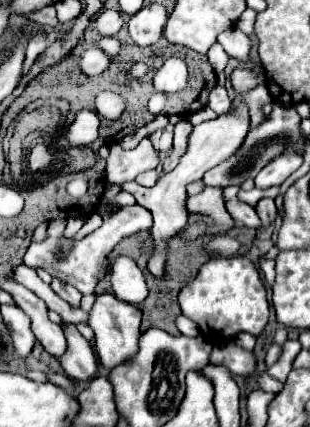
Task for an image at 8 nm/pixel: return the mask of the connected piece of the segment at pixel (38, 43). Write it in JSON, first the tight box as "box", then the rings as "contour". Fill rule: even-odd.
{"box":[22,32,48,76],"contour":[[[38,32],[38,34],[28,42],[28,46],[26,46],[26,60],[24,60],[24,74],[22,74],[22,76],[28,74],[28,70],[32,68],[32,64],[34,64],[36,58],[38,58],[38,54],[44,52],[46,46],[48,46],[48,42],[46,42],[46,38],[44,38],[42,32]]]}

